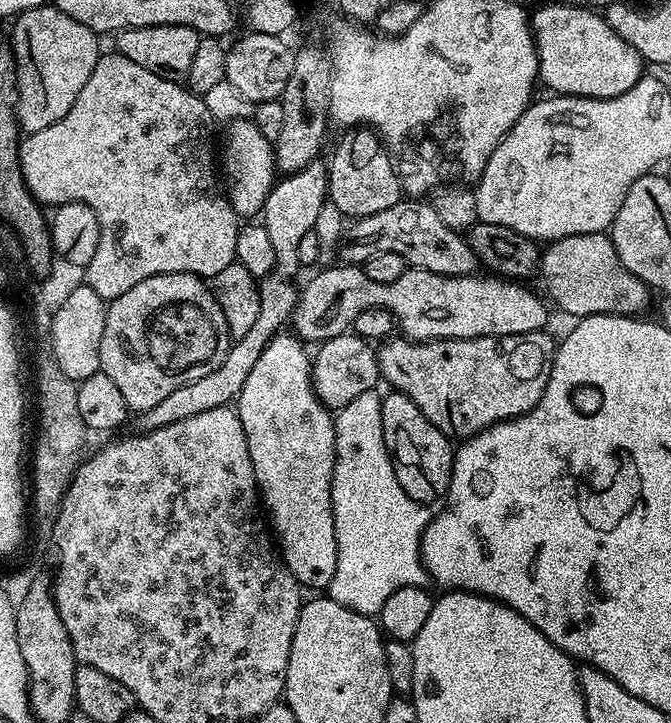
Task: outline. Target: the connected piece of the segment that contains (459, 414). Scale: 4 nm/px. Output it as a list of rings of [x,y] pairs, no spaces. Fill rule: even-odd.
[[[547,331],[527,332],[526,334],[510,334],[509,336],[483,336],[482,338],[470,338],[469,340],[426,340],[417,342],[407,338],[399,338],[400,340],[392,340],[388,338],[379,345],[378,359],[380,362],[380,374],[385,381],[392,383],[391,387],[397,392],[406,394],[414,402],[414,406],[418,406],[418,410],[422,410],[422,414],[426,414],[426,418],[434,426],[438,426],[438,430],[442,430],[442,434],[449,438],[467,438],[478,434],[483,428],[488,428],[492,424],[497,424],[503,420],[510,420],[513,416],[521,416],[526,414],[538,401],[542,398],[542,394],[549,384],[550,370],[552,369],[552,357],[558,347],[557,341],[551,340],[547,336]]]

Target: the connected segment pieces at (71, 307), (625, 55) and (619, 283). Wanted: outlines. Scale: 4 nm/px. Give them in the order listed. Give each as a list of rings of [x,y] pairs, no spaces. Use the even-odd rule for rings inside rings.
[[[87,286],[74,289],[57,308],[54,308],[50,325],[50,355],[56,359],[66,378],[79,382],[100,371],[100,343],[107,313],[105,300]]]
[[[544,4],[530,16],[532,36],[536,39],[536,54],[540,63],[538,80],[552,94],[561,96],[585,96],[586,98],[614,98],[630,86],[634,86],[645,75],[646,64],[639,54],[612,29],[599,11],[575,8],[572,4]]]
[[[605,233],[578,234],[567,236],[561,240],[553,240],[541,251],[538,265],[539,279],[544,279],[544,288],[548,291],[547,299],[553,305],[557,304],[564,312],[569,312],[572,318],[585,316],[631,316],[635,317],[648,304],[650,289],[637,276],[630,274],[626,266],[620,264],[618,254],[614,250],[611,239]]]

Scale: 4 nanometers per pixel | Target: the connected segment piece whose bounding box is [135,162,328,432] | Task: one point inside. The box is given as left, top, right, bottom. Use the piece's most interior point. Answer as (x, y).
(291, 210)

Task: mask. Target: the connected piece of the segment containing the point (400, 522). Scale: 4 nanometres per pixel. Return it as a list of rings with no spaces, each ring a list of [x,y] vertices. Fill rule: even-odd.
[[[373,390],[358,395],[352,402],[335,413],[336,461],[332,475],[332,509],[334,510],[334,538],[338,546],[338,562],[334,576],[326,589],[328,599],[360,612],[363,616],[375,617],[382,610],[390,594],[403,587],[427,585],[430,577],[420,563],[420,536],[426,530],[430,512],[398,482],[390,454],[386,450],[382,430],[382,396]]]

